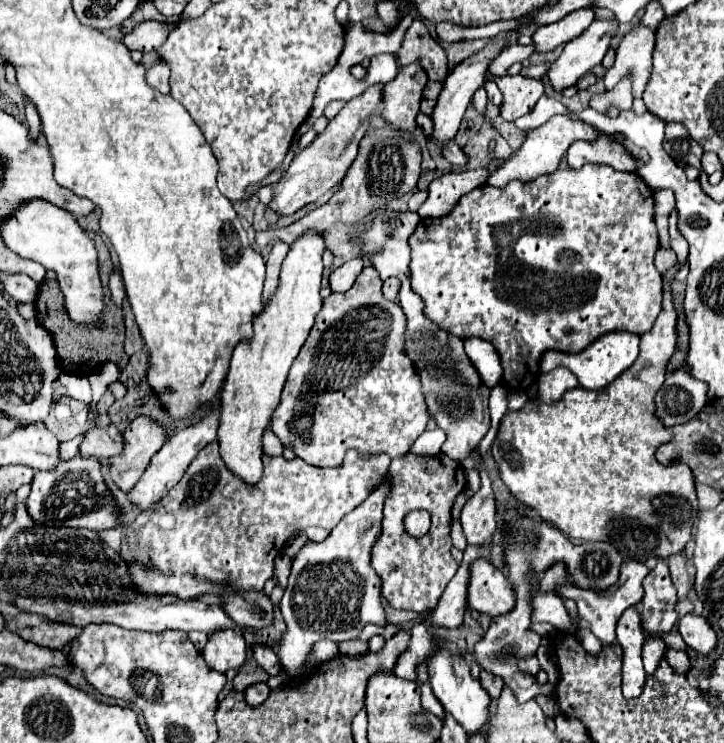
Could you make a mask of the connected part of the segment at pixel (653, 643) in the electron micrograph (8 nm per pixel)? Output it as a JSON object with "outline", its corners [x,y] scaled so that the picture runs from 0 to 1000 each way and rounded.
{"outline":[[[892,860],[887,871],[887,887],[890,887],[890,903],[892,908],[903,906],[920,882],[920,868],[914,860]]]}

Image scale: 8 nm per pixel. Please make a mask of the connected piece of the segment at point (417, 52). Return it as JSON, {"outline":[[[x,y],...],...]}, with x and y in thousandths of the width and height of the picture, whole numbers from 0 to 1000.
{"outline":[[[569,28],[569,36],[564,36],[550,79],[558,90],[572,82],[580,82],[591,106],[597,109],[616,106],[616,71],[605,61],[605,55],[591,44],[583,28]]]}

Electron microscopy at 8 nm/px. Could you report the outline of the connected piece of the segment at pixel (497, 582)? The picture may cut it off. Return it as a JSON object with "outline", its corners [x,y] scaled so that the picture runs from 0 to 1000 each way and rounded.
{"outline":[[[660,755],[649,766],[646,817],[674,830],[699,828],[713,814],[713,798],[696,771],[680,763],[677,755]]]}

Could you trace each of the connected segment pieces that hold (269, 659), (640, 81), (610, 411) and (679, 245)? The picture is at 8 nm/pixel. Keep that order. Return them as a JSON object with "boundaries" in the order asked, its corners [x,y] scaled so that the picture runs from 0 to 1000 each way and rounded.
{"boundaries":[[[[354,868],[351,871],[351,887],[356,890],[356,895],[370,906],[370,908],[384,908],[390,903],[390,895],[381,884],[381,879],[373,873],[373,871],[362,871],[362,868]]],[[[878,34],[851,66],[851,85],[840,93],[834,104],[837,122],[843,122],[867,96],[876,101],[873,125],[877,133],[887,132],[892,109],[901,96],[901,69],[903,69],[903,42]]],[[[917,381],[917,405],[914,405],[914,419],[903,435],[903,440],[898,445],[892,445],[884,454],[884,478],[876,486],[876,491],[870,494],[870,499],[865,499],[865,505],[856,505],[848,515],[843,515],[843,521],[837,521],[837,526],[809,526],[804,521],[798,524],[787,524],[776,540],[765,542],[765,545],[738,545],[735,540],[729,540],[729,545],[721,553],[710,553],[710,556],[699,556],[693,569],[691,569],[691,580],[680,596],[680,612],[682,620],[691,631],[691,642],[699,650],[699,655],[707,661],[707,666],[724,677],[727,682],[738,685],[746,690],[749,699],[754,699],[757,704],[762,704],[771,715],[776,715],[782,723],[787,725],[804,725],[804,728],[843,728],[848,731],[848,736],[854,736],[854,742],[859,744],[862,752],[876,752],[881,758],[892,758],[895,750],[906,750],[906,752],[923,752],[925,747],[942,744],[948,731],[956,725],[956,709],[959,701],[964,696],[964,672],[961,672],[961,653],[959,653],[959,639],[953,634],[953,629],[948,626],[931,626],[931,629],[914,629],[903,610],[912,599],[925,596],[928,594],[928,580],[909,564],[906,559],[906,542],[903,534],[909,529],[909,524],[917,518],[920,513],[920,491],[923,483],[931,478],[934,472],[934,432],[936,432],[936,421],[931,416],[928,408],[928,392],[925,392],[925,381]]],[[[928,284],[925,287],[925,330],[928,330],[931,341],[936,343],[936,359],[931,359],[931,365],[925,365],[925,370],[917,370],[917,376],[923,376],[923,378],[928,378],[931,367],[939,362],[939,354],[950,346],[950,327],[948,327],[948,322],[939,316],[939,311],[934,306],[934,295],[936,295],[936,287]]]]}

